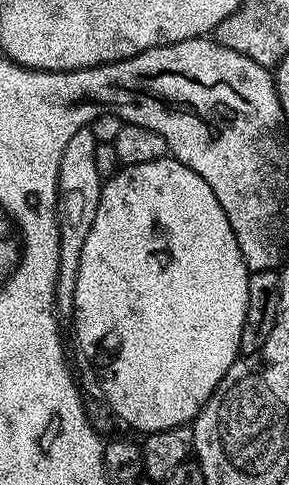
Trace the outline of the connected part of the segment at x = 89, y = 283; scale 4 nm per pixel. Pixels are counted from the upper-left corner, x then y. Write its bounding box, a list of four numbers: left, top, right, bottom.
[71,158,249,434]

